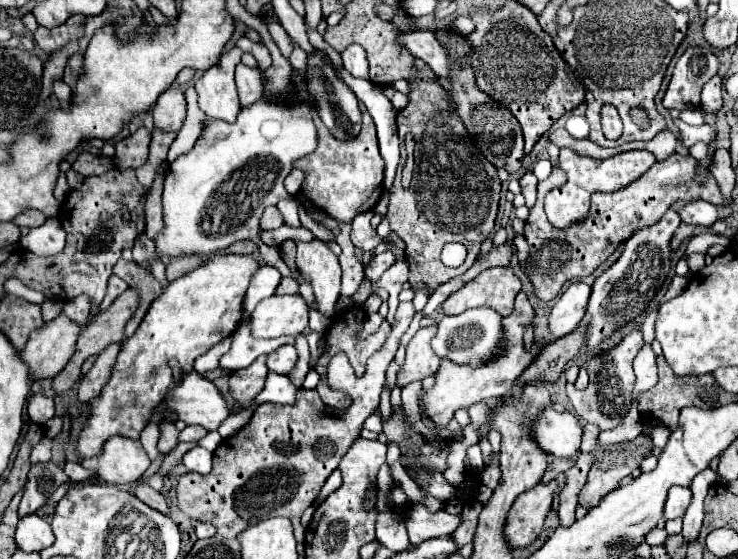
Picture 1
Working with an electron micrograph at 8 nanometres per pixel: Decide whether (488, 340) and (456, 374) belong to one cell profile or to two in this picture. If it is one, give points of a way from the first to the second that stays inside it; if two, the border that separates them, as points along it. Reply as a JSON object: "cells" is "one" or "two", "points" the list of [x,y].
{"cells":"two","points":[[442,360],[449,360],[457,365],[470,365],[470,368],[477,368],[501,358],[502,348],[505,344],[502,324],[504,318]]}

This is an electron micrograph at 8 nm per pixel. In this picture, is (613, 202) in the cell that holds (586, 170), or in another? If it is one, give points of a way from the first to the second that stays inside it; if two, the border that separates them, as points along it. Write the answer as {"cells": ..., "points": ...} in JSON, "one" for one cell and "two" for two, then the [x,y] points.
{"cells":"two","points":[[580,224],[590,214],[591,195],[593,193],[618,191],[629,185],[629,183],[636,181],[642,175]]}

